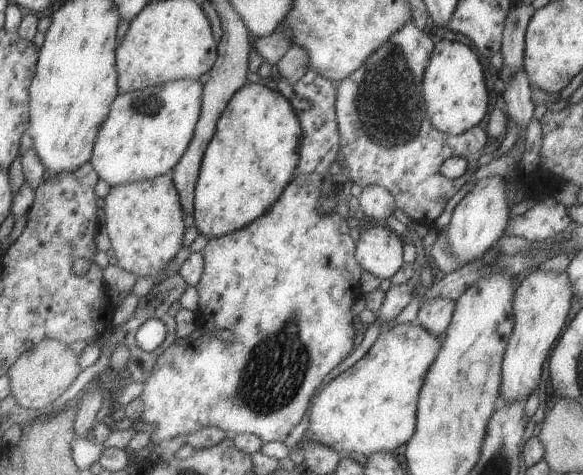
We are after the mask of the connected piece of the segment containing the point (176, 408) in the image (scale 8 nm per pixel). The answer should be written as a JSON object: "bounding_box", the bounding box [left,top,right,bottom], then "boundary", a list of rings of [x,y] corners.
{"bounding_box":[139,172,363,443],"boundary":[[[296,172],[281,197],[267,213],[260,215],[255,221],[241,229],[219,237],[209,238],[207,245],[200,251],[204,257],[204,272],[196,285],[199,295],[199,311],[201,311],[201,315],[215,315],[215,329],[213,331],[220,332],[223,329],[231,329],[235,339],[229,341],[232,343],[228,343],[221,340],[219,334],[204,333],[190,345],[181,346],[173,343],[160,355],[160,358],[155,362],[151,377],[146,379],[144,390],[139,396],[144,403],[141,421],[150,426],[151,441],[154,443],[173,439],[177,435],[188,436],[204,427],[218,427],[227,431],[231,436],[243,432],[254,433],[263,442],[283,442],[291,429],[303,421],[303,417],[307,413],[309,399],[321,385],[325,375],[333,371],[352,353],[356,329],[353,326],[351,306],[361,296],[360,277],[363,269],[355,257],[356,242],[349,234],[352,221],[346,220],[336,211],[325,213],[320,208],[323,182],[324,178],[317,172],[308,174]]]}

